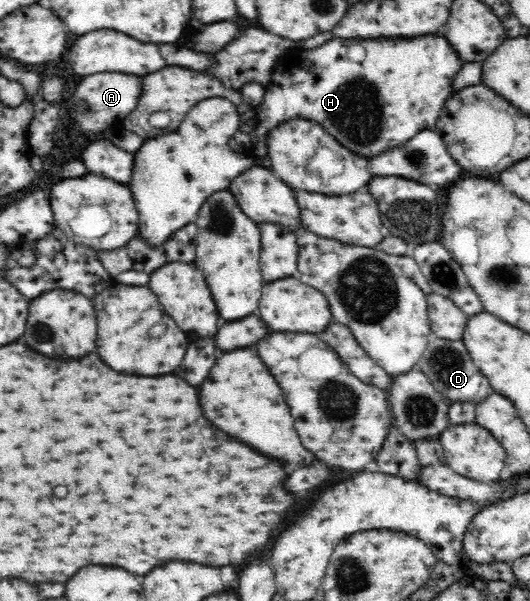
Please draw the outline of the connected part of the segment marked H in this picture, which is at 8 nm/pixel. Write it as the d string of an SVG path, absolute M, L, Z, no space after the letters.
M440 33L432 37L402 39L333 38L314 49L289 49L278 57L263 100L255 106L258 123L251 135L255 158L266 157L266 135L284 121L306 119L319 123L338 143L362 157L374 157L410 141L416 133L428 129L437 132L440 111L452 95L452 81L462 67L459 55Z

